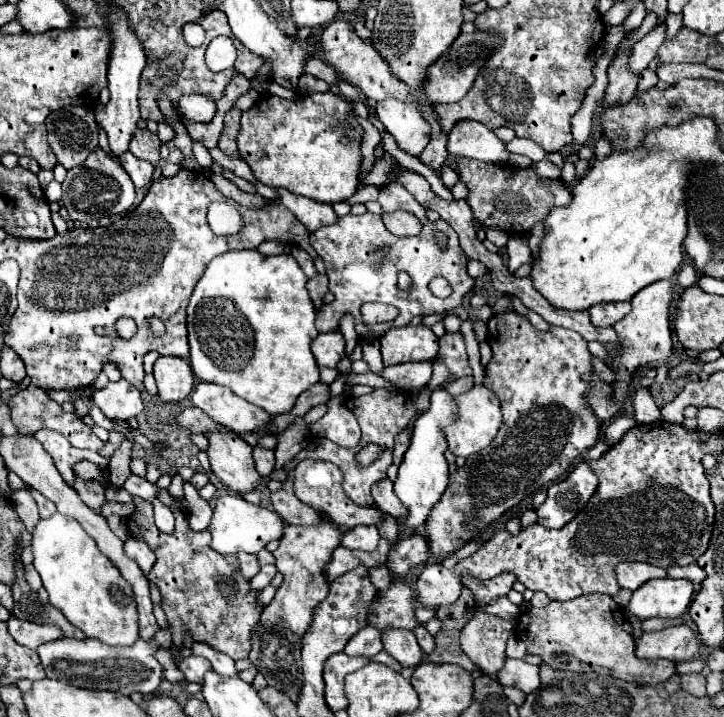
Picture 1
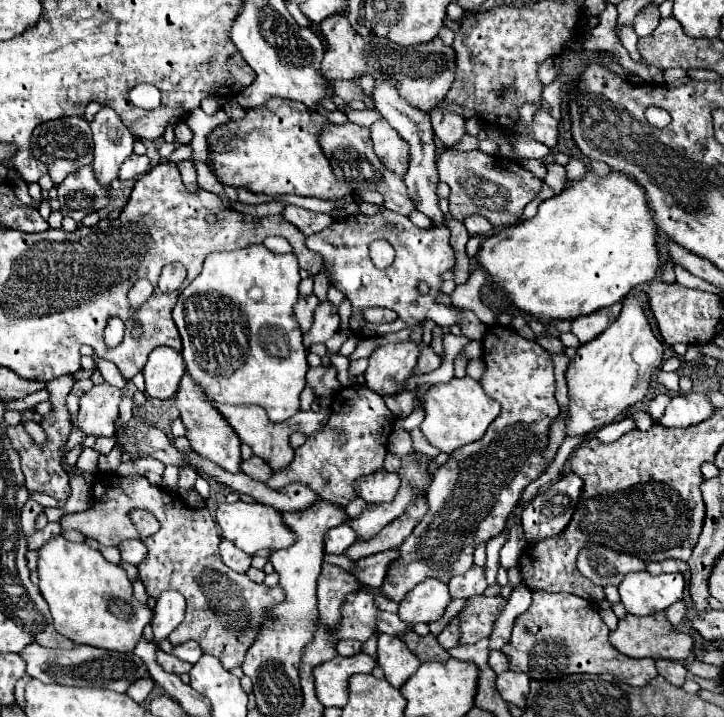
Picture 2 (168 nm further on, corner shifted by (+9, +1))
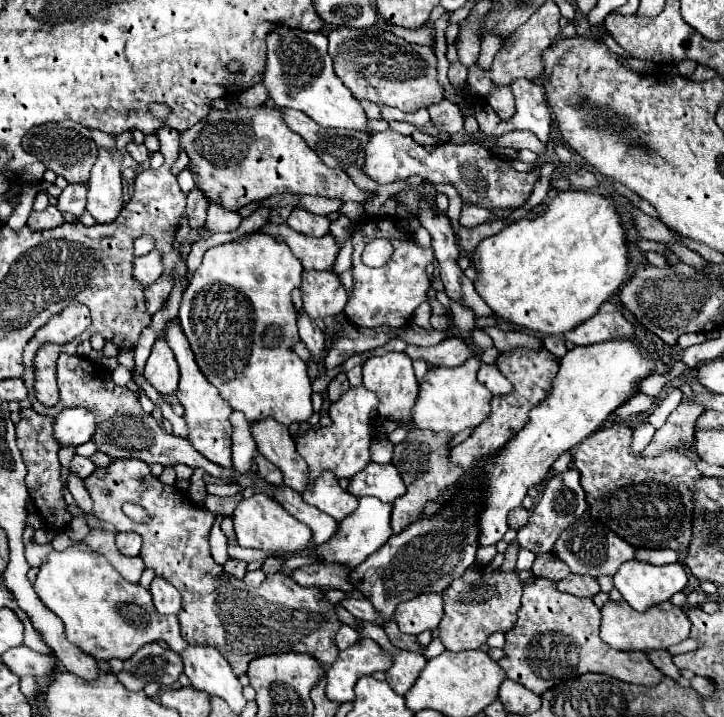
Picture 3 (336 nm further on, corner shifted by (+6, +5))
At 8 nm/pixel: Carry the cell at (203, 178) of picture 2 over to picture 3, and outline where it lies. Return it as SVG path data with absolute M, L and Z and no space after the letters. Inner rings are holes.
M211 204L207 210L205 228L209 232L235 232L241 226L243 218L235 210L225 210L221 204Z

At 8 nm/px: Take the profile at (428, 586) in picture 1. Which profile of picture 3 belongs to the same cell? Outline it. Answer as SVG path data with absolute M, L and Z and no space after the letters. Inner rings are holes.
M421 594L413 600L401 602L393 614L399 630L405 634L421 634L423 630L433 630L443 618L443 598L441 594Z

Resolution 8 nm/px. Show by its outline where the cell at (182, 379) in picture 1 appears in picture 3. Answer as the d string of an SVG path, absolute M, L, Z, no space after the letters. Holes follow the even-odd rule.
M157 340L151 348L151 356L145 366L145 380L159 394L175 394L179 382L179 370L173 350L169 350L165 340Z

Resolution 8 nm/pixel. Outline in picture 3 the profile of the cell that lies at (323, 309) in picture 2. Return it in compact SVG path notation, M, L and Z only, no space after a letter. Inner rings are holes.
M304 270L301 288L303 288L303 308L309 316L325 320L345 310L347 292L331 270L329 272Z

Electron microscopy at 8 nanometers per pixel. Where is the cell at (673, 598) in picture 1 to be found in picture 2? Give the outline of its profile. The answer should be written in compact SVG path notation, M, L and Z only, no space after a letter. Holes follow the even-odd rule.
M628 572L618 586L624 608L634 616L650 616L654 612L666 610L674 602L682 600L682 592L682 574L652 576L650 572Z

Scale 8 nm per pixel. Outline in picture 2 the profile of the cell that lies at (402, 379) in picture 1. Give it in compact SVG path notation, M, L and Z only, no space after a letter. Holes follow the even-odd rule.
M424 344L424 350L420 352L418 356L418 364L416 364L416 374L426 374L426 372L432 372L436 370L438 366L442 364L442 358L428 346Z

